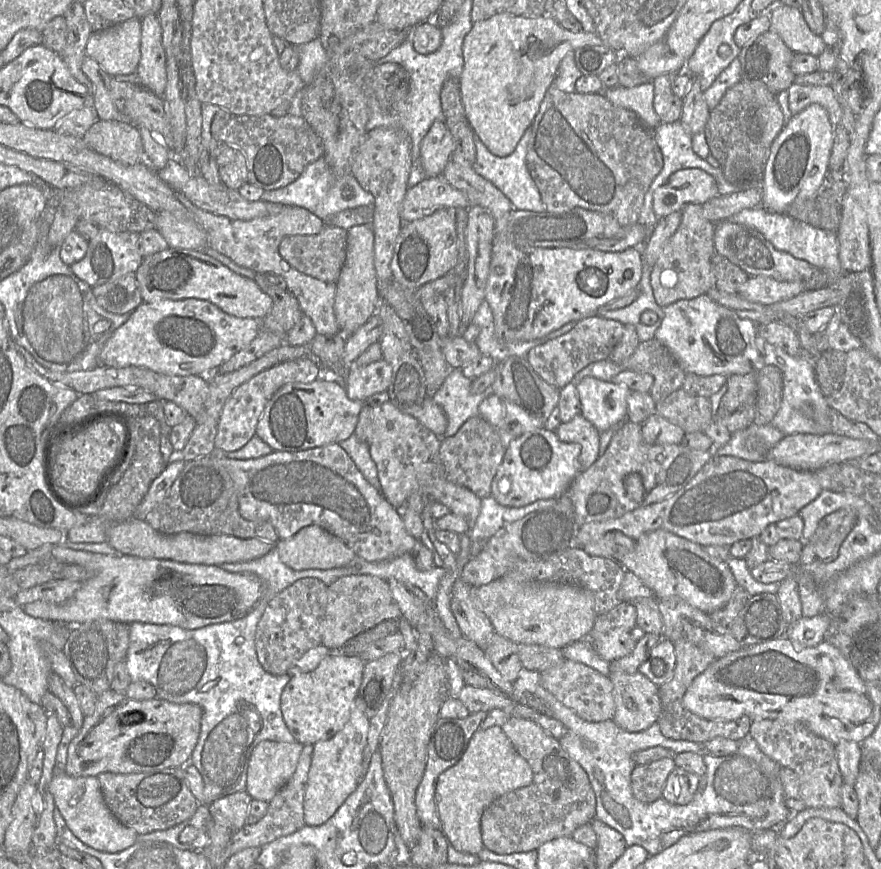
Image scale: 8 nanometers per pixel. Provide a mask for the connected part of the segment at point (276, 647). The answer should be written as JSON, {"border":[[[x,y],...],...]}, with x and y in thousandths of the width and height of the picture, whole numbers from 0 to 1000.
{"border":[[[359,665],[339,666],[317,681],[302,697],[289,728],[289,748],[297,769],[321,777],[351,747],[364,741],[363,720],[371,696],[372,674]]]}

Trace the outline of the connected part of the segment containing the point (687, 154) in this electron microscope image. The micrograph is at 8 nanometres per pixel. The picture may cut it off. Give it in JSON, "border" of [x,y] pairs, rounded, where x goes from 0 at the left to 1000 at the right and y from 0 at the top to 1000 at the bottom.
{"border":[[[771,138],[763,142],[750,142],[742,150],[742,157],[743,162],[751,177],[753,192],[748,200],[742,205],[742,207],[738,212],[731,226],[730,236],[728,238],[723,257],[728,258],[737,265],[740,264],[740,261],[747,253],[747,250],[743,247],[740,241],[742,220],[747,215],[756,211],[762,200],[773,194],[791,193],[808,201],[813,207],[815,214],[815,223],[817,224],[827,224],[837,221],[835,216],[823,207],[820,197],[815,192],[812,192],[801,185],[801,182],[806,177],[806,175],[798,152],[785,155]]]}

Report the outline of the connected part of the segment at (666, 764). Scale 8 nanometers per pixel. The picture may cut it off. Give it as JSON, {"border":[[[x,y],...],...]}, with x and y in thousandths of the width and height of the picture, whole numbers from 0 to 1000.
{"border":[[[764,871],[723,880],[715,894],[720,917],[730,924],[740,924],[751,918],[756,898],[766,884]]]}

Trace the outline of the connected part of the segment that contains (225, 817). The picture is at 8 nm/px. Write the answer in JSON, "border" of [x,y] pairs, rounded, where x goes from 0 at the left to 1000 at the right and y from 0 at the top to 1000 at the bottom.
{"border":[[[279,909],[254,916],[237,926],[240,942],[266,957],[270,956],[279,949],[286,919]]]}

